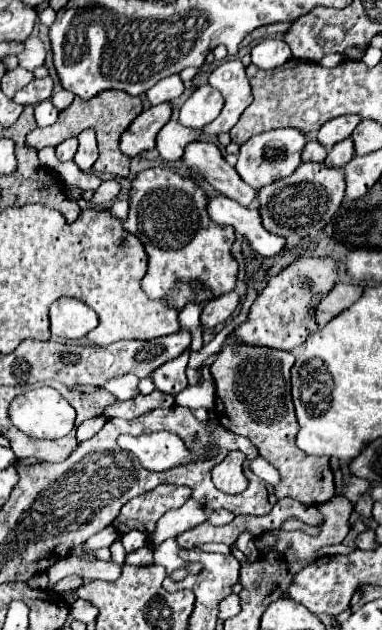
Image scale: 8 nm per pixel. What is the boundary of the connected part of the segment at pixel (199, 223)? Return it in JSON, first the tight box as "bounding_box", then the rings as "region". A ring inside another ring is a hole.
{"bounding_box":[123,167,239,309],"region":[[[161,167],[141,171],[133,179],[129,217],[123,225],[129,233],[143,241],[149,255],[149,269],[141,281],[149,297],[167,297],[177,287],[177,291],[169,297],[169,303],[183,309],[185,303],[193,299],[189,289],[193,279],[201,281],[205,287],[197,301],[209,301],[217,295],[233,291],[239,273],[237,261],[231,255],[235,231],[233,227],[213,225],[205,213],[205,193],[191,179],[181,177],[173,169]]]}

